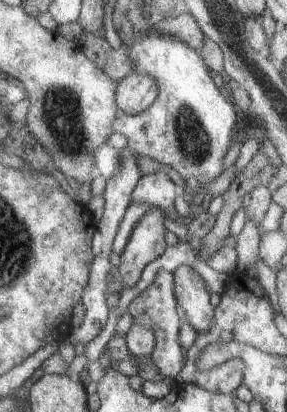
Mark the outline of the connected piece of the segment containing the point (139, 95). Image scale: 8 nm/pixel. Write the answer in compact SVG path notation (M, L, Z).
M132 71L118 81L115 101L120 111L137 115L156 100L157 94L158 85L154 78Z

